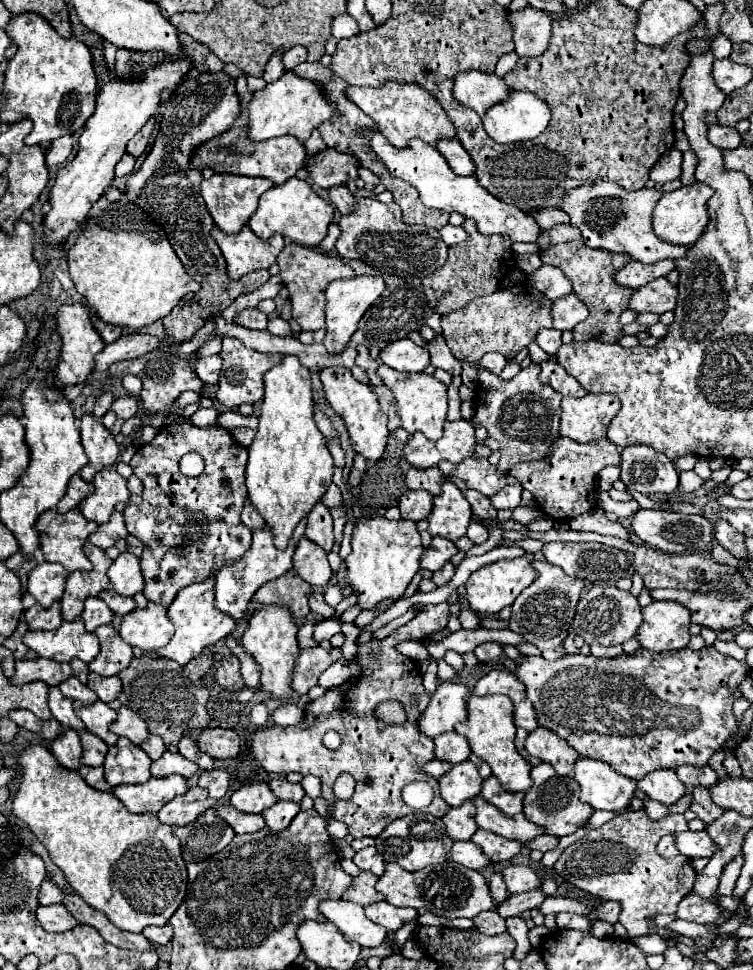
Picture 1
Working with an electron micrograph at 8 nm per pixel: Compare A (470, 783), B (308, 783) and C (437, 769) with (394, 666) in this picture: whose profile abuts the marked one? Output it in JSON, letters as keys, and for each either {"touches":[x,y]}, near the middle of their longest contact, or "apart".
{"A":{"touches":[441,794]},"B":{"touches":[318,778]},"C":{"touches":[428,773]}}

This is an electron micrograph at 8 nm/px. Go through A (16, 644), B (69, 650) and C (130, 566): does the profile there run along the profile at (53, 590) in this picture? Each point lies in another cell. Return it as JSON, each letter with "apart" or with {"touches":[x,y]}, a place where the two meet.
{"A":"apart","B":"apart","C":"apart"}

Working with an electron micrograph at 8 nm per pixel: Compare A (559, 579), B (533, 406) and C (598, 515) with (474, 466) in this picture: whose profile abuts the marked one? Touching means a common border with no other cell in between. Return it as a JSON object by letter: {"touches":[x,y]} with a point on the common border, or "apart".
{"A":"apart","B":{"touches":[500,471]},"C":"apart"}

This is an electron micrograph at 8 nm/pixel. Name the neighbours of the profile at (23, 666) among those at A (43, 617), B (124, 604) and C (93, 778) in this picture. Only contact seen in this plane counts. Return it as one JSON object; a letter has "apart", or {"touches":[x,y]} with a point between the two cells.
{"A":"apart","B":"apart","C":"apart"}

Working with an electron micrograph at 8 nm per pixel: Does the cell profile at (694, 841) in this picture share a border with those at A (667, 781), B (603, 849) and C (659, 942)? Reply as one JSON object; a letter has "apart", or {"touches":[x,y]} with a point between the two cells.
{"A":"apart","B":{"touches":[685,856]},"C":"apart"}

